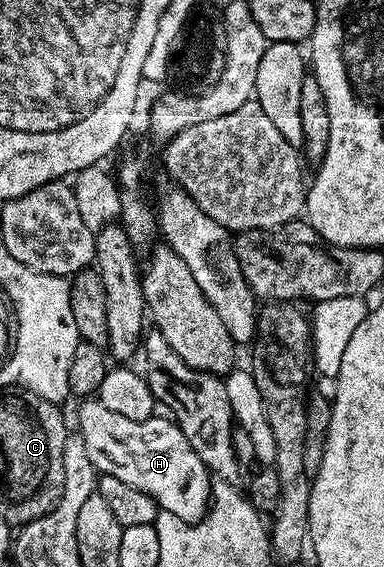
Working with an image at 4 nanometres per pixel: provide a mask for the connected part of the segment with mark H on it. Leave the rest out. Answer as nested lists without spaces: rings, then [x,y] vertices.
[[[96,397],[86,398],[82,403],[85,404],[77,411],[75,427],[86,443],[88,456],[101,475],[117,477],[132,489],[142,490],[154,499],[160,510],[175,513],[175,517],[183,521],[197,523],[205,518],[210,505],[211,472],[205,468],[195,449],[191,449],[187,437],[183,437],[183,433],[172,418],[154,417],[143,421],[131,421],[131,417],[111,413],[111,409],[107,409],[107,405],[103,405]]]

